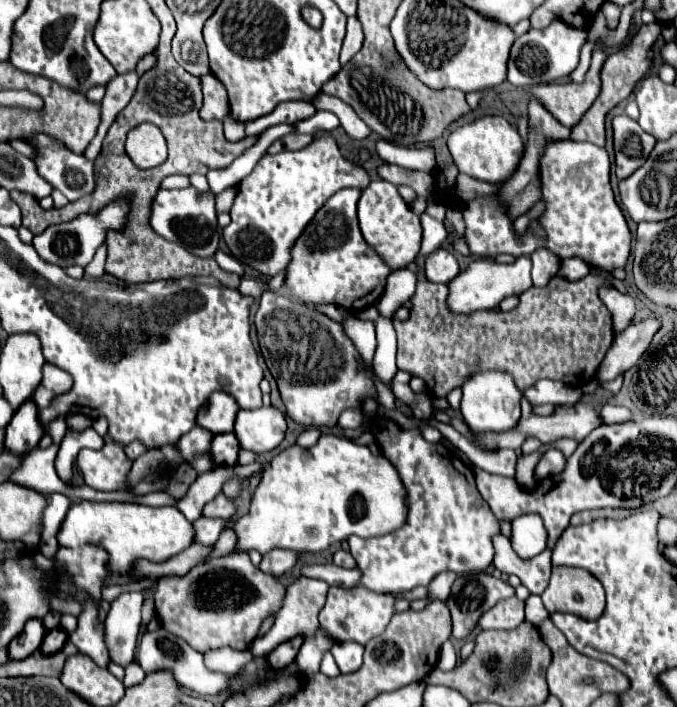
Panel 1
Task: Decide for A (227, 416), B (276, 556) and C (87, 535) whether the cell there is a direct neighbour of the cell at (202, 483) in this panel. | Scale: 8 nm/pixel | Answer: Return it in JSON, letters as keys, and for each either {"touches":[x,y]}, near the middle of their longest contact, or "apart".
{"A":"apart","B":"apart","C":{"touches":[183,515]}}

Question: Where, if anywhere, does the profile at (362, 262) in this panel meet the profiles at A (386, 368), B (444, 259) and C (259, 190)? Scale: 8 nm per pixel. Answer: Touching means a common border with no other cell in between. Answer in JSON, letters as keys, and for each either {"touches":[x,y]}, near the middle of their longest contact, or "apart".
{"A":{"touches":[364,308]},"B":"apart","C":{"touches":[313,217]}}

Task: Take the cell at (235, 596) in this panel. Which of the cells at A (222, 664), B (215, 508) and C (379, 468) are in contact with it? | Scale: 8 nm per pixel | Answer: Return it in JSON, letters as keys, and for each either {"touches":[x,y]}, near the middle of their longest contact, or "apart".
{"A":{"touches":[226,646]},"B":"apart","C":{"touches":[241,551]}}

